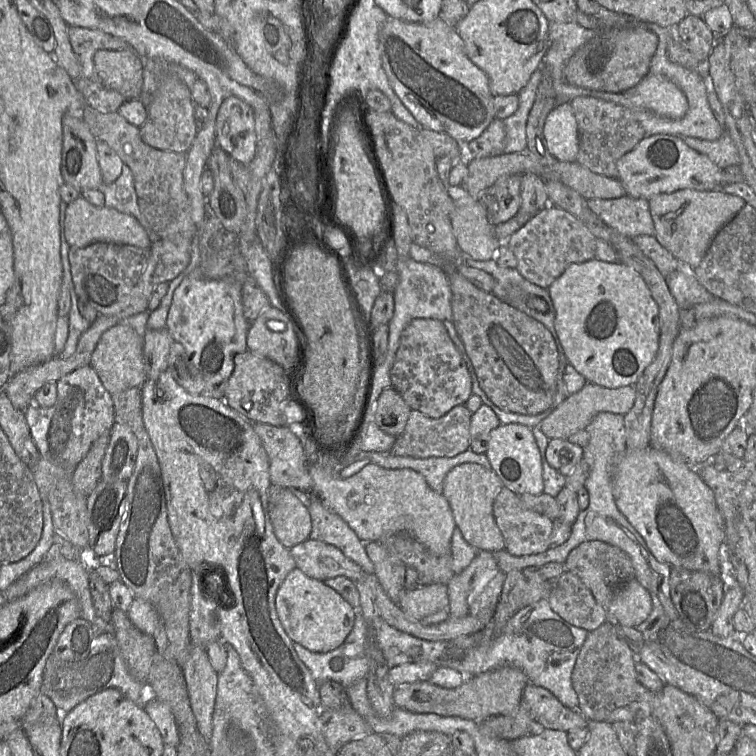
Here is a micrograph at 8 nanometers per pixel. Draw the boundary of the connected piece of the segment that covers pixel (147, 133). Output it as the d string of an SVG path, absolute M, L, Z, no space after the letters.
M169 65L168 70L172 75L166 75L160 80L146 107L147 118L139 128L139 134L143 142L153 148L186 153L196 137L198 123L193 110L191 90L182 80L194 83L197 76L193 71L180 65Z

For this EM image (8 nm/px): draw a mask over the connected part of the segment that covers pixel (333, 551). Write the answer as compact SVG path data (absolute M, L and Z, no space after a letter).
M307 539L290 548L290 553L296 562L296 568L313 579L324 581L344 576L357 582L365 573L338 548L322 541Z

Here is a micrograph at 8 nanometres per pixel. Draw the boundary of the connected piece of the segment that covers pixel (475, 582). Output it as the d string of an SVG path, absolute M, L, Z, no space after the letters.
M478 551L469 566L454 574L447 584L449 606L419 622L423 625L434 625L447 620L448 617L461 618L468 615L471 602L498 570L494 553Z

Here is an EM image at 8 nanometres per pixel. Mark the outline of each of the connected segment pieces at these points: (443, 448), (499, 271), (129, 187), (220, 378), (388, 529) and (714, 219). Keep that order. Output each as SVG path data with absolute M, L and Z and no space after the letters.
M465 404L455 406L440 418L430 418L412 410L404 431L396 437L390 453L414 458L454 457L469 449L471 416Z
M464 255L464 264L468 264L470 267L491 274L495 279L495 286L492 290L492 293L501 301L542 323L553 336L557 353L559 354L559 361L561 361L560 357L566 357L555 331L555 308L549 295L549 291L546 288L542 288L528 281L518 272L516 268L504 268L499 266L494 259L477 261L472 259L471 257L465 257Z
M123 164L121 174L117 180L111 184L103 184L101 190L104 194L106 207L135 217L147 231L151 244L160 239L140 211L133 174L127 164Z
M199 268L191 272L189 275L187 275L174 291L173 300L167 315L166 328L171 337L173 338L174 342L179 342L184 346L191 363L195 366L195 368L200 372L200 374L204 378L205 390L203 392L203 395L197 395L197 396L208 396L212 398L223 399L227 382L234 369L235 365L234 356L238 353L242 353L247 350L247 334L250 325L245 319L243 313L243 305L242 305L243 282L244 277L224 277L222 279L210 279L203 276Z
M368 464L349 478L342 478L331 466L309 466L312 496L340 516L364 543L382 542L390 535L404 533L434 555L450 553L456 528L449 502L428 485L420 473L408 469L387 469Z
M682 189L658 194L649 200L649 209L655 227L655 236L681 264L692 268L699 265L718 230L730 221L746 202L739 196L716 189L698 191Z

